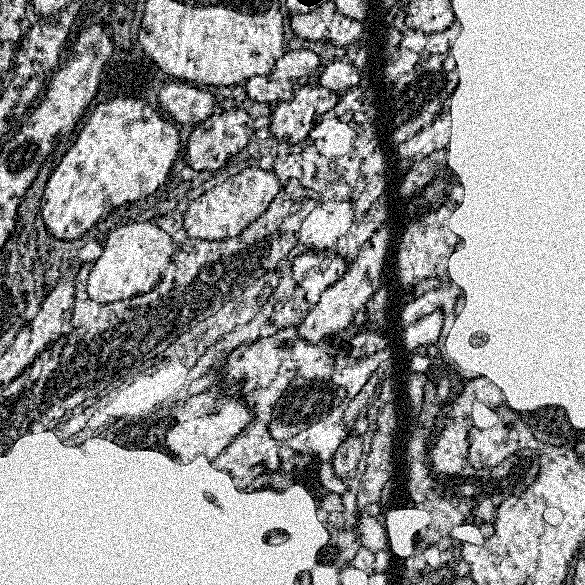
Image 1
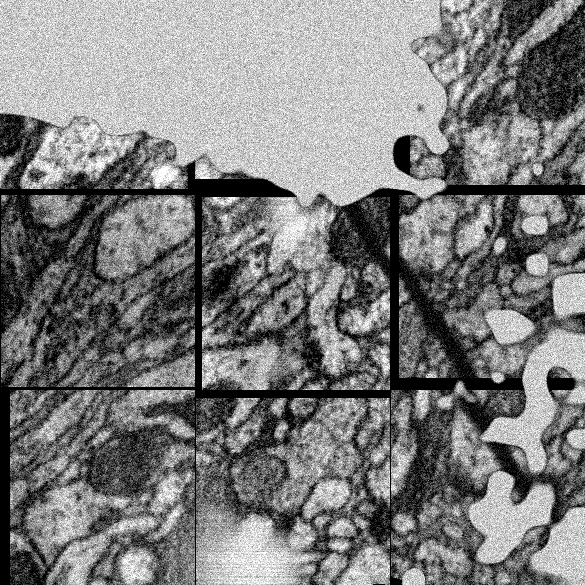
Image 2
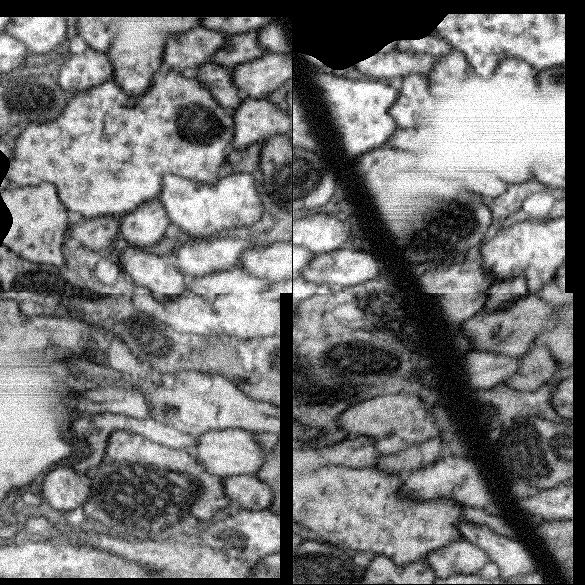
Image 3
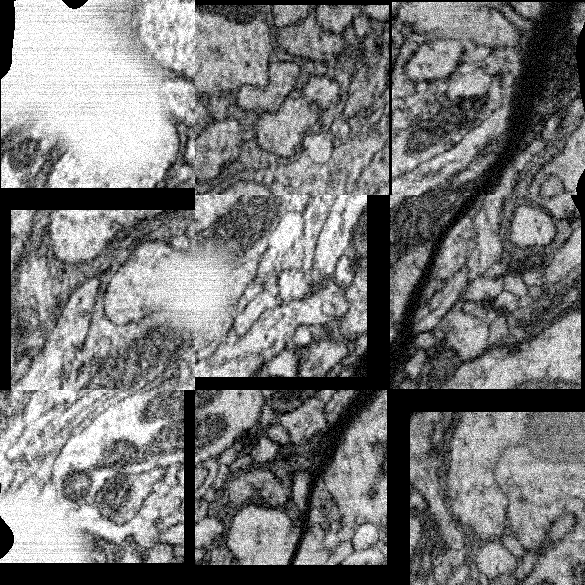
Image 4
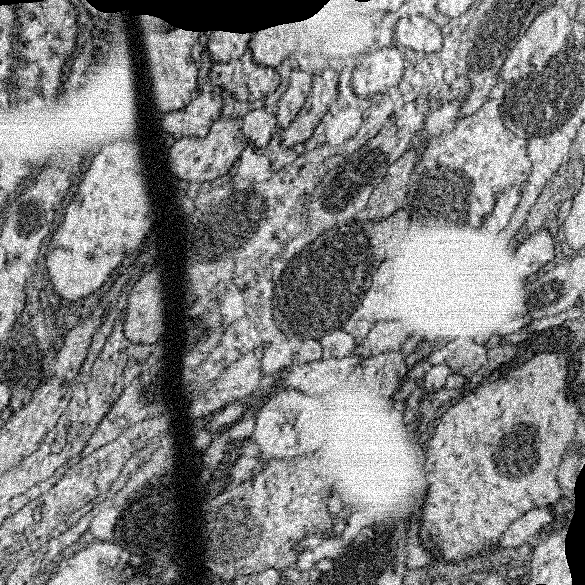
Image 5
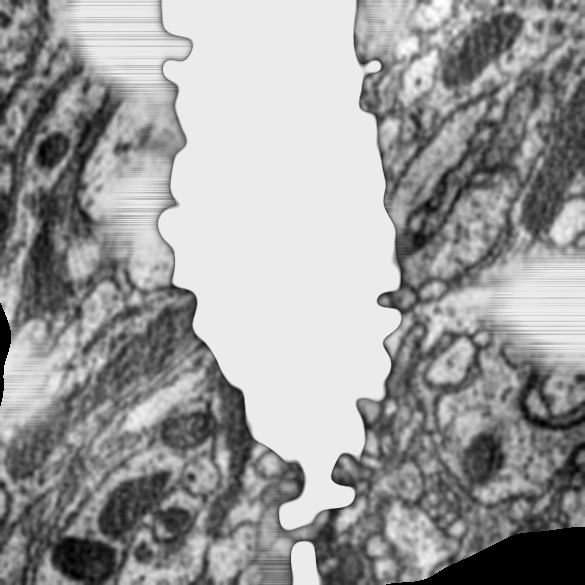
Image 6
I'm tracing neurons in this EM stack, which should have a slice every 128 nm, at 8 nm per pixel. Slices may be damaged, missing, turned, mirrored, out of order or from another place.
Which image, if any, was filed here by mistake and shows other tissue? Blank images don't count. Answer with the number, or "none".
3

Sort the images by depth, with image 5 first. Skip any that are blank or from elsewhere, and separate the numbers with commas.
5, 2, 4, 1, 6

